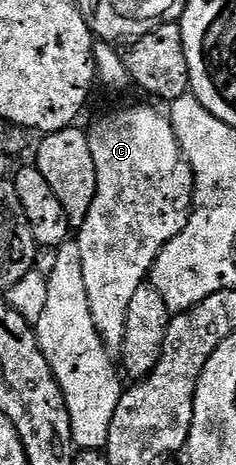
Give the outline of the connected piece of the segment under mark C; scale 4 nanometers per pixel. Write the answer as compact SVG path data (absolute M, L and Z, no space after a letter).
M122 108L119 112L110 112L107 116L100 117L91 128L88 128L88 135L92 146L92 162L96 162L96 198L92 198L92 210L88 210L88 218L84 218L84 226L77 229L76 247L84 270L84 290L88 290L88 306L92 310L92 322L96 324L96 330L107 349L111 353L118 354L121 353L126 333L128 306L136 290L140 290L147 283L152 266L162 247L172 238L176 238L176 234L180 234L184 226L188 226L190 209L194 206L194 176L183 161L182 148L178 144L169 119L163 113L161 116L154 108Z

